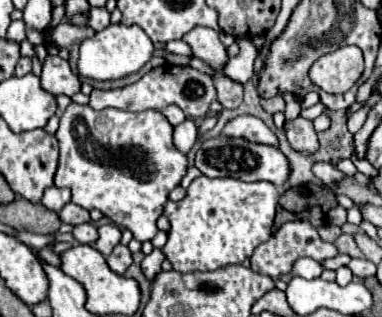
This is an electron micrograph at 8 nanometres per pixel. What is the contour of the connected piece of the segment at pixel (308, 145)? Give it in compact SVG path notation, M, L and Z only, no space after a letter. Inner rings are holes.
M296 117L294 121L284 123L284 129L286 129L288 143L294 151L316 153L320 149L320 141L318 141L318 135L312 127L312 121L308 121L304 117Z

